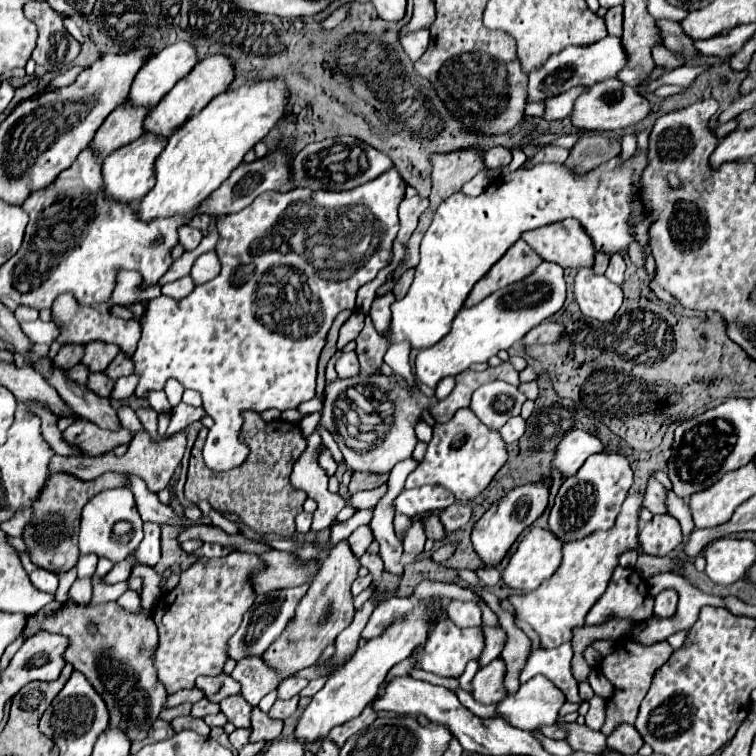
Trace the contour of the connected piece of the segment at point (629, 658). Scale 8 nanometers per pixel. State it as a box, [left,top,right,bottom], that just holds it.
[599,638,673,736]

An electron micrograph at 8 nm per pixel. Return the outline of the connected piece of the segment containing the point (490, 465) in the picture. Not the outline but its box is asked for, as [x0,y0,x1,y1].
[405,408,507,500]

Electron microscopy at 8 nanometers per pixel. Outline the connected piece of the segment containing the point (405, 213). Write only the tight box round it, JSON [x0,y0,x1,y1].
[397,196,429,246]

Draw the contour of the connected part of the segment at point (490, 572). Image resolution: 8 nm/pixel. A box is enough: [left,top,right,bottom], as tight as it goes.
[477,566,501,586]

